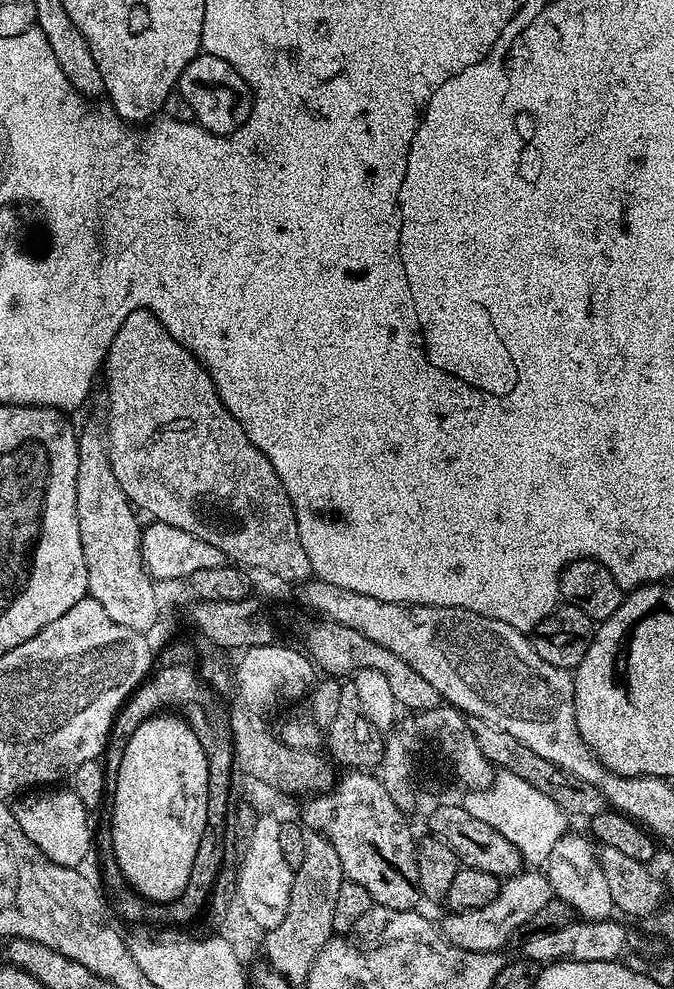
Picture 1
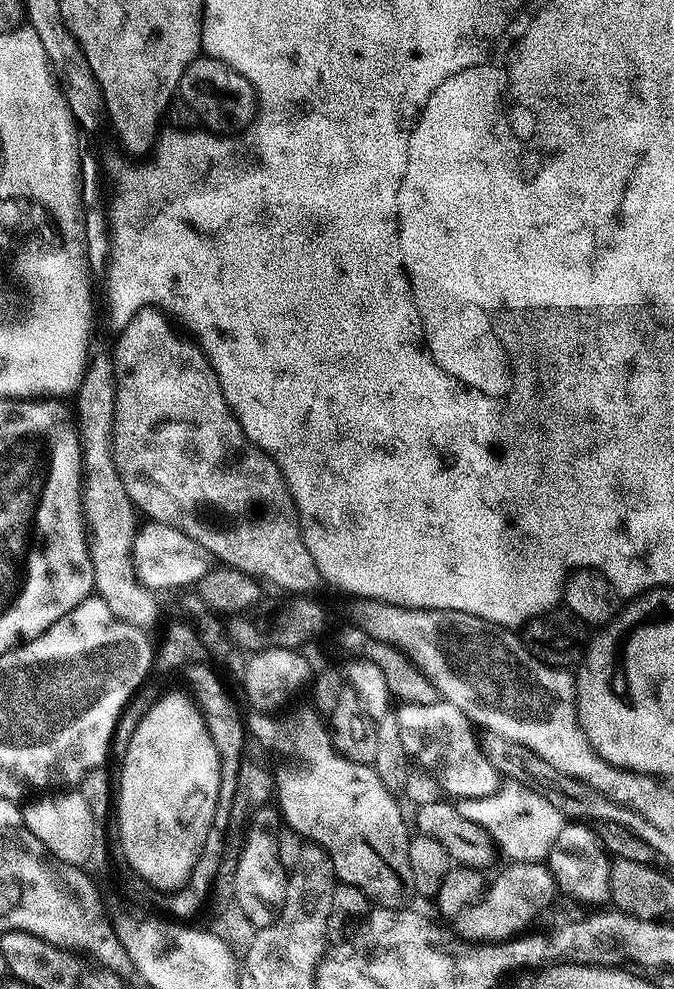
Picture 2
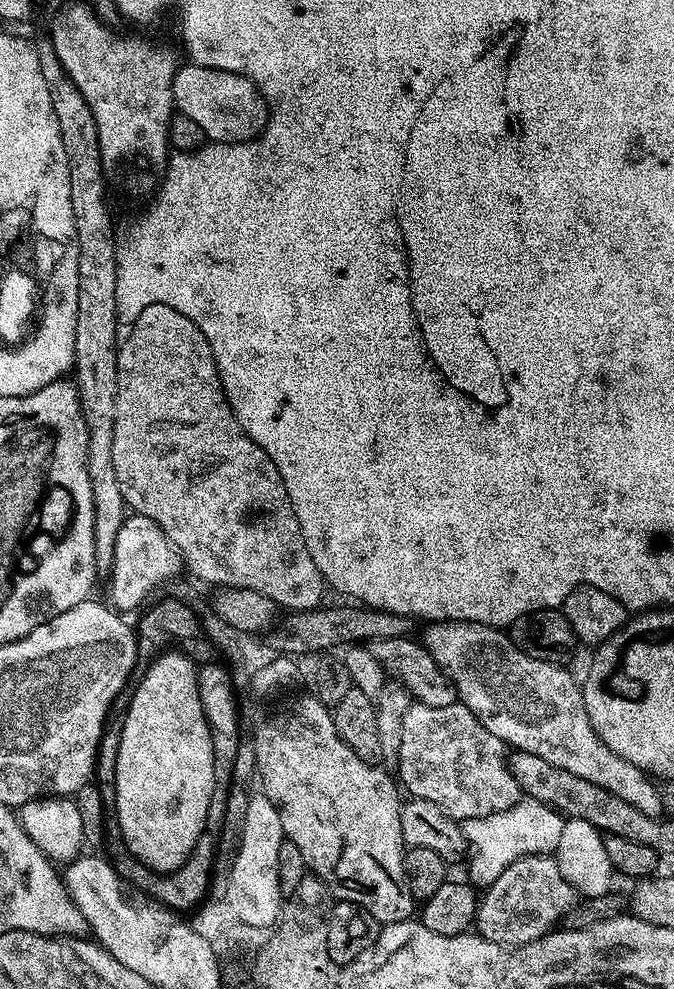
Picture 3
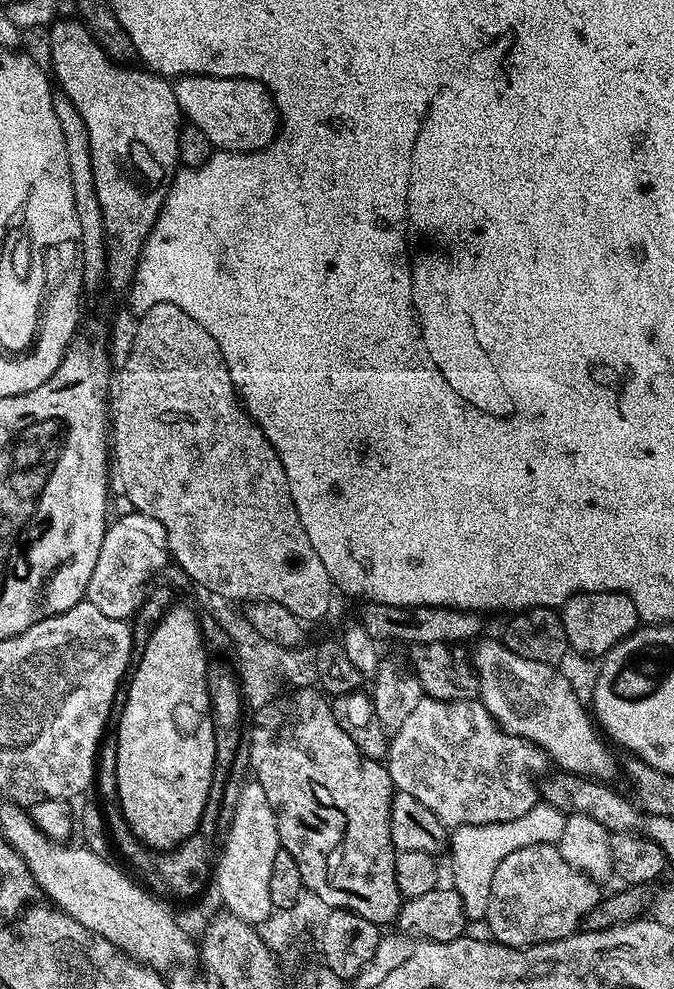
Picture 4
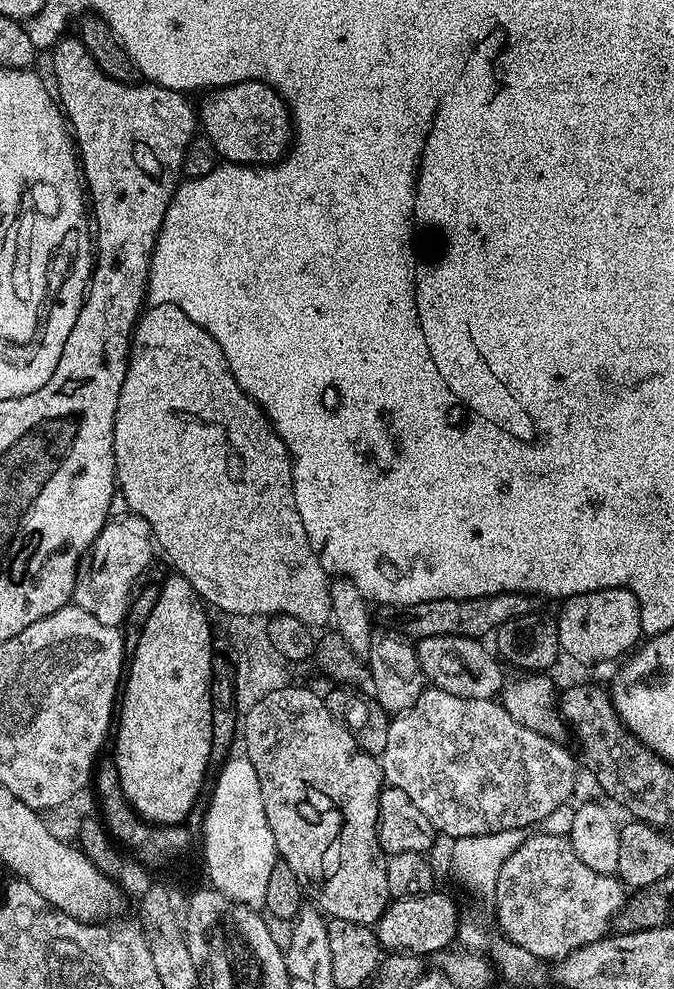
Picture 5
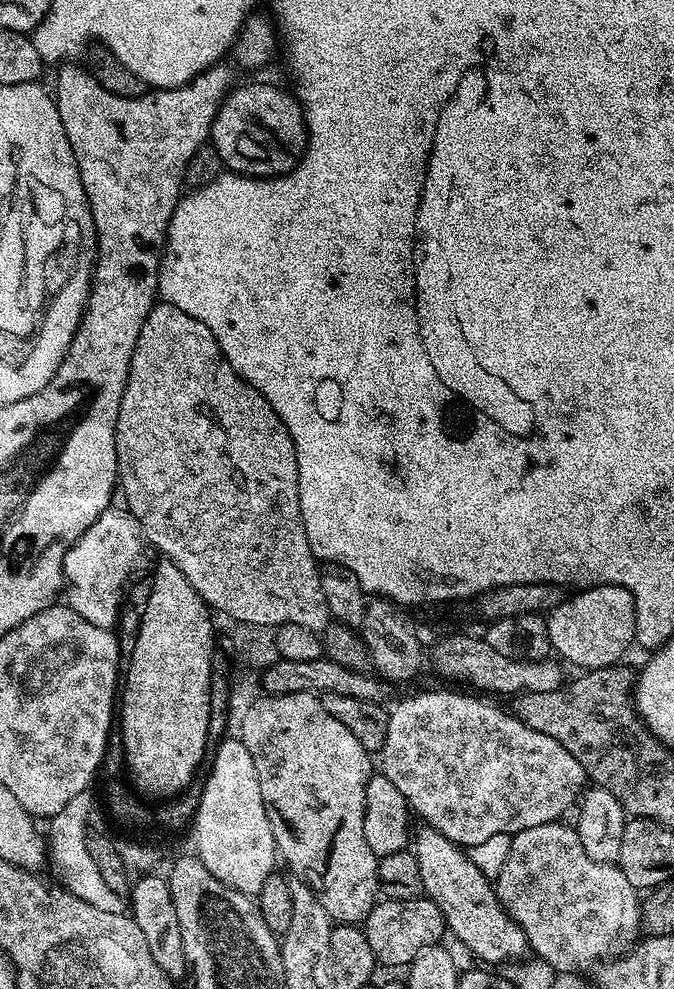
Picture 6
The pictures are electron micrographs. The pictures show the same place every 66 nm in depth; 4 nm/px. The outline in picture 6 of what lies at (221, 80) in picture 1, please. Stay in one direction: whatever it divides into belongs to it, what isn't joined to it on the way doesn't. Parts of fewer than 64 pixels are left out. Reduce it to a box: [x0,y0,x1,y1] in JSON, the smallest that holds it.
[210,84,308,176]

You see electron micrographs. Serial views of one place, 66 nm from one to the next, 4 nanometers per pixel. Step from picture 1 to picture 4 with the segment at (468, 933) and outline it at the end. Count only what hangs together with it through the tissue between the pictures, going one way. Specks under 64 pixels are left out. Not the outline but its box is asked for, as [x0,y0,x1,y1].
[486,844,602,948]

